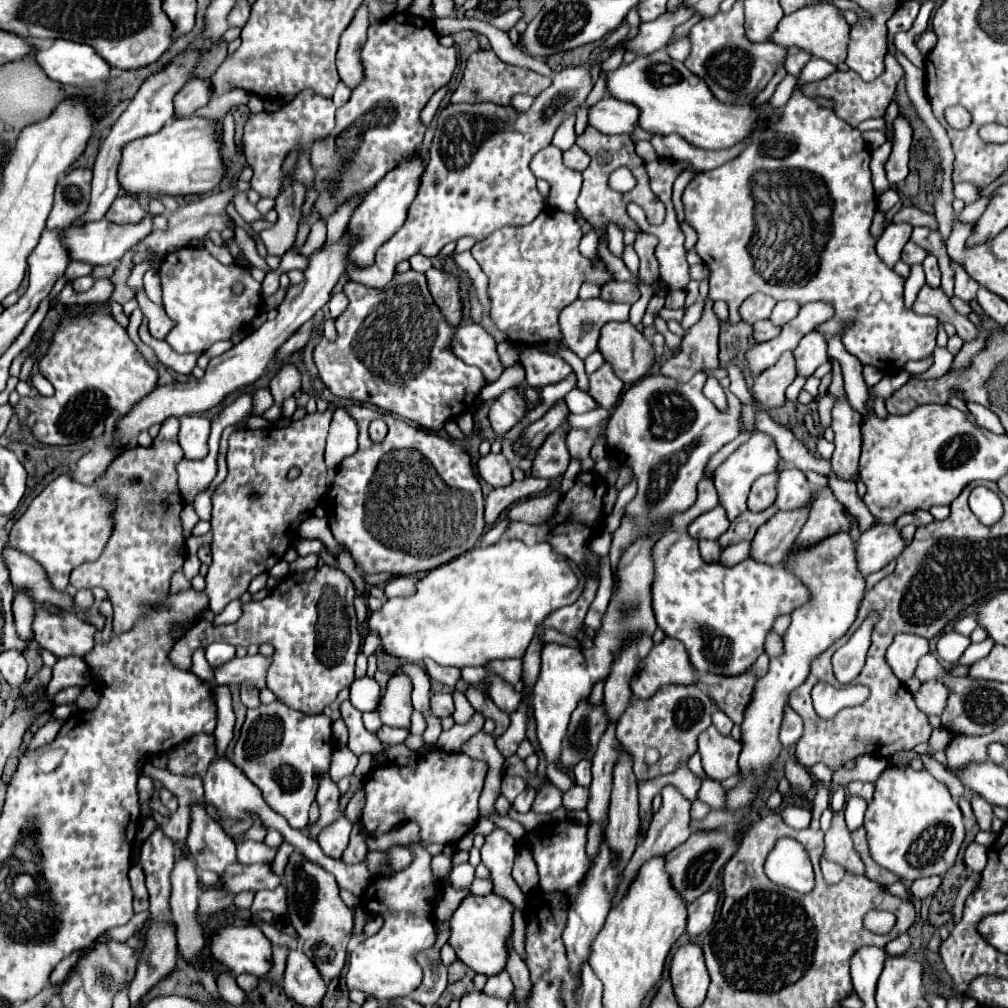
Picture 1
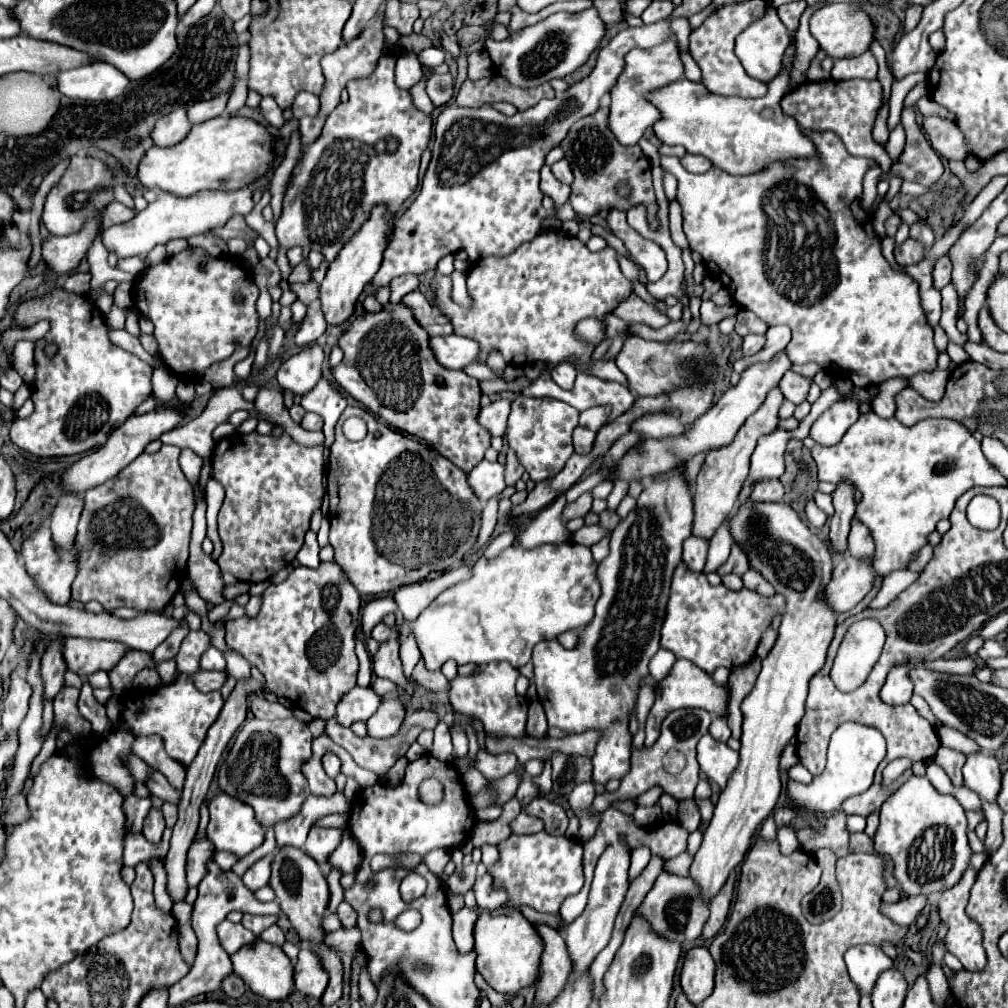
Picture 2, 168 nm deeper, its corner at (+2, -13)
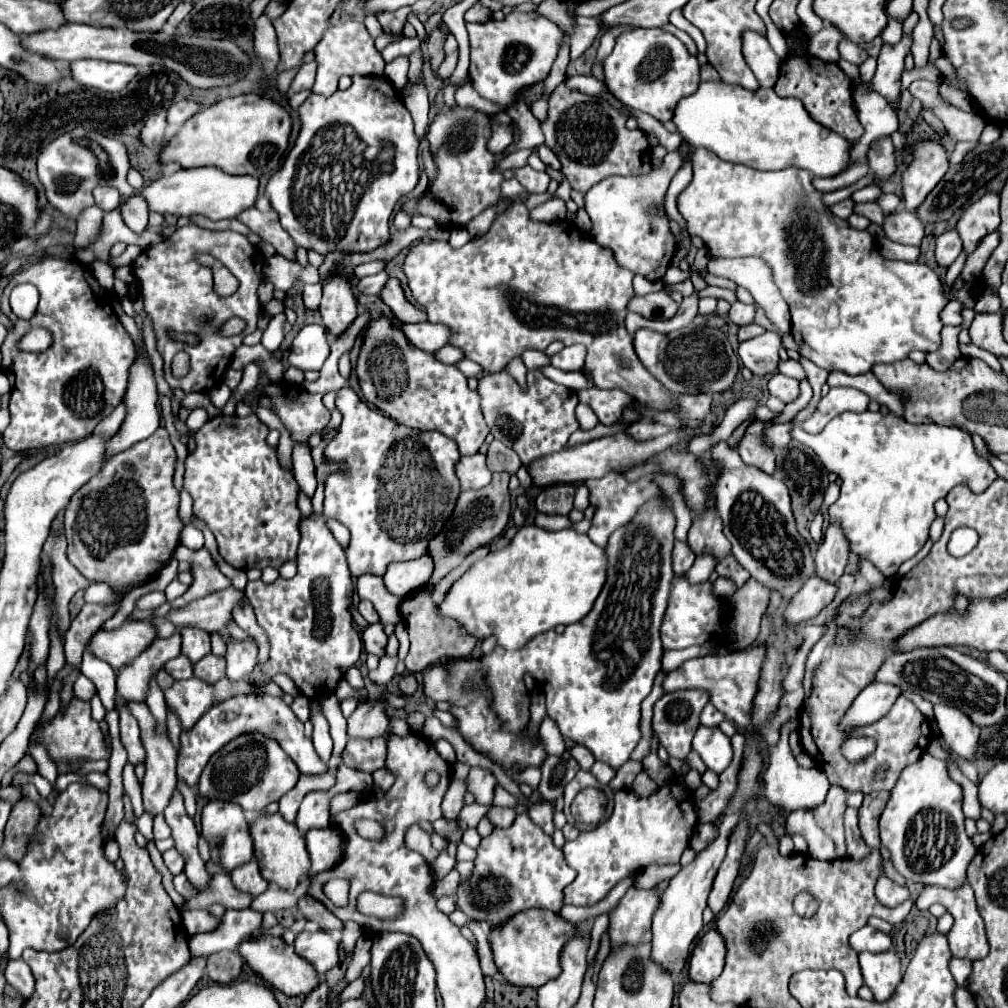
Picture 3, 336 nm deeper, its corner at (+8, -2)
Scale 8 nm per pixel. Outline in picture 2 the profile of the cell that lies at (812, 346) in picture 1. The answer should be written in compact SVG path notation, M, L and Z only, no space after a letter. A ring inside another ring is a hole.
M791 370L779 382L779 390L781 390L783 398L793 404L801 404L807 398L809 386L811 386L811 378L803 378Z

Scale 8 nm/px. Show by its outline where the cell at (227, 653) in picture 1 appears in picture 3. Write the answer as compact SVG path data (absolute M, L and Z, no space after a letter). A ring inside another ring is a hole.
M181 629L183 637L183 655L187 655L193 663L211 653L211 635L199 629Z

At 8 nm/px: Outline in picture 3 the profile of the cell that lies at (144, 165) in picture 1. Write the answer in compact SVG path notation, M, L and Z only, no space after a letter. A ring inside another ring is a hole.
M239 95L217 101L211 107L193 115L177 135L165 143L159 161L161 165L177 163L181 169L217 167L229 175L263 175L273 173L281 165L291 133L291 117L277 103L255 95Z

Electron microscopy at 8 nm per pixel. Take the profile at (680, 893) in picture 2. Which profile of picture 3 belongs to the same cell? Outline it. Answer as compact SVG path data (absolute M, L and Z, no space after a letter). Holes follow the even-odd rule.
M631 887L619 905L609 915L609 937L611 945L617 947L621 943L647 943L651 941L649 925L653 913L661 903L661 889L639 889Z

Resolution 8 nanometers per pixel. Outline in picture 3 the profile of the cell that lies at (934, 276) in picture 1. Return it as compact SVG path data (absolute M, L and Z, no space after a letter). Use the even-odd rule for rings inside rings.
M947 231L937 237L937 249L935 249L935 261L939 267L949 267L961 253L961 239L957 237L957 231Z

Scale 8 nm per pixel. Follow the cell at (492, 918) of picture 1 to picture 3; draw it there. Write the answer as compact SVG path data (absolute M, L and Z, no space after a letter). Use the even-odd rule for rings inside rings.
M529 909L529 915L513 915L507 923L491 929L491 951L493 961L497 965L497 971L505 977L511 985L529 985L529 987L541 987L545 981L557 977L559 973L559 953L569 937L573 937L575 929L571 923L563 921L553 911L541 911L541 909ZM527 917L523 927L517 925Z

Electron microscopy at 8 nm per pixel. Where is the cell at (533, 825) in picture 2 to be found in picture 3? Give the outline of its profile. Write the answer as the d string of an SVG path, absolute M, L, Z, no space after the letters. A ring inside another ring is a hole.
M491 807L489 809L489 819L491 819L491 823L495 825L495 827L511 827L513 825L513 821L515 821L515 817L517 817L517 813L515 813L515 809L511 809L511 807Z

